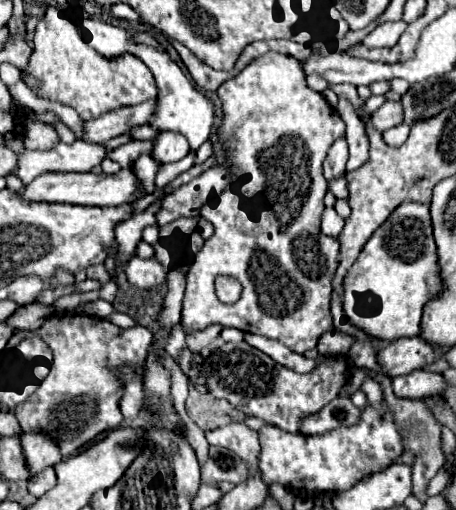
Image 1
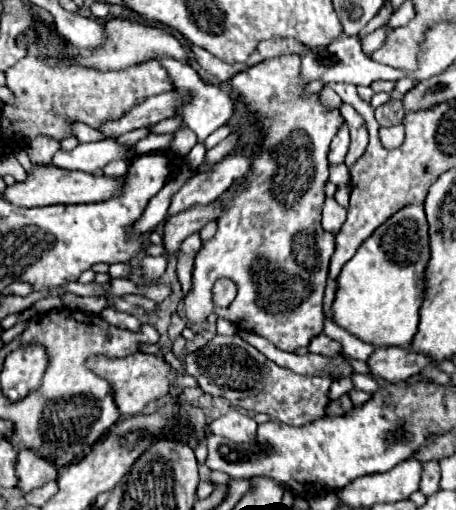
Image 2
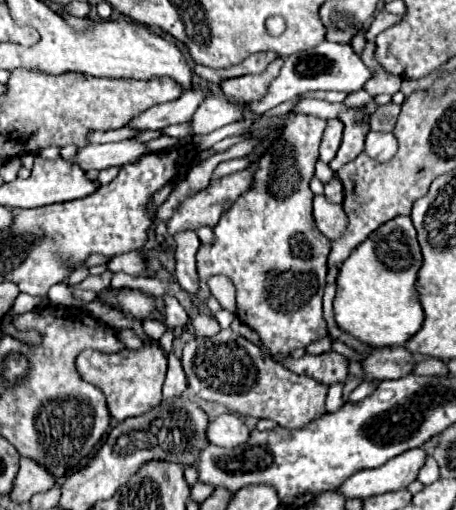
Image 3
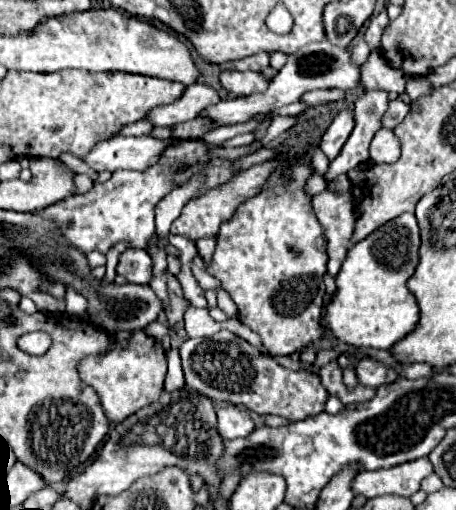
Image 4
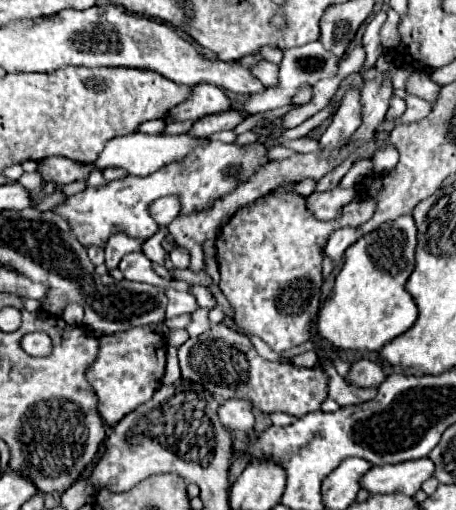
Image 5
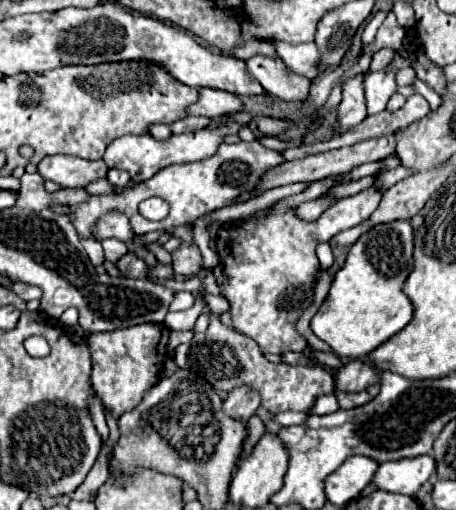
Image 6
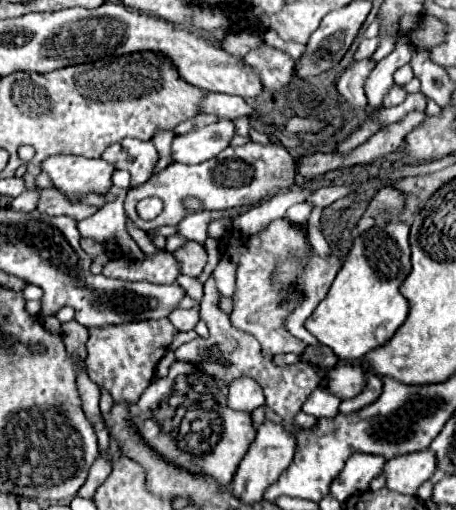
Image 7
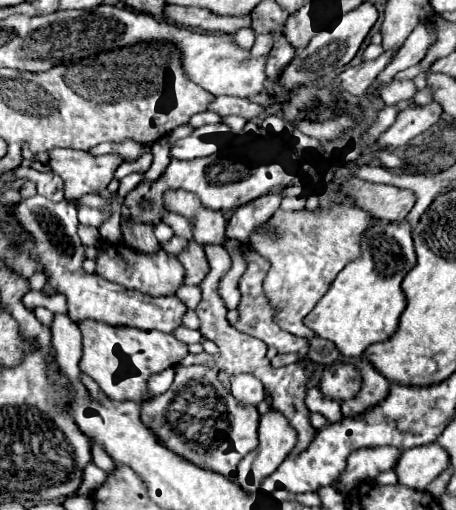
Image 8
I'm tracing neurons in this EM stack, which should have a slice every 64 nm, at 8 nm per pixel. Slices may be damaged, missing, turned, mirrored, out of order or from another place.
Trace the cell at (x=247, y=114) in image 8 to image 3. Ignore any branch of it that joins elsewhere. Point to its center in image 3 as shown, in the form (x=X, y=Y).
(x=159, y=118)

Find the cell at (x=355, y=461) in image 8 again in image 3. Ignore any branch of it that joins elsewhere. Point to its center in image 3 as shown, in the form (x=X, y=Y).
(x=326, y=506)

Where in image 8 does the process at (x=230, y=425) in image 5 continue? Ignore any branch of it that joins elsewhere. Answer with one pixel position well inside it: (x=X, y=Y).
(x=246, y=388)

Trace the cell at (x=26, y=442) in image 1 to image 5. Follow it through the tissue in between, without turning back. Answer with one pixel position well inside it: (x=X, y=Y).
(x=12, y=491)

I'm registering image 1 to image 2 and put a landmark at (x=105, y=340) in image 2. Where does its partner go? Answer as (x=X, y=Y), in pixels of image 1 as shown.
(x=102, y=342)

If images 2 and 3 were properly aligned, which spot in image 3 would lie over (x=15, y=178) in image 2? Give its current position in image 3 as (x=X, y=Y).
(x=17, y=177)

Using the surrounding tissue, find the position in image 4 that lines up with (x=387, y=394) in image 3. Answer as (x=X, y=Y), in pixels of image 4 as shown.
(x=386, y=399)

